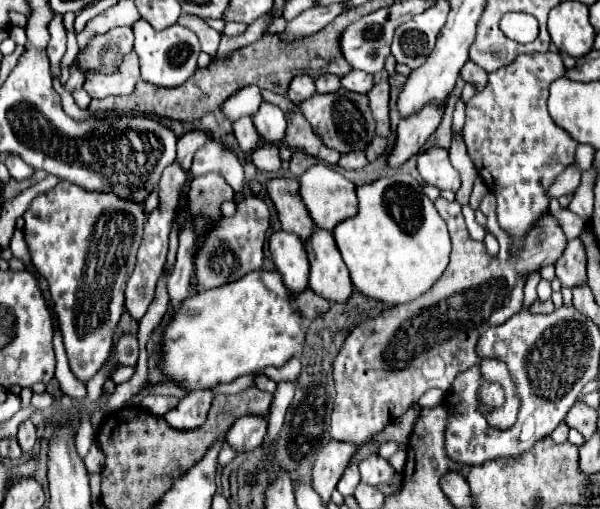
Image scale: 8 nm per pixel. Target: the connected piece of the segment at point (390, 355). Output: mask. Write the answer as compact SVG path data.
M486 192L486 196L480 202L482 212L488 216L488 232L492 232L500 242L498 256L486 256L484 244L474 242L467 237L465 220L461 206L458 202L448 202L444 198L438 198L436 202L438 214L444 218L448 227L451 240L451 254L448 268L444 270L444 276L420 298L386 308L380 316L374 320L366 320L358 324L346 338L344 346L340 348L338 356L334 358L334 382L336 382L336 400L332 410L332 438L334 440L346 440L364 444L372 436L376 436L384 426L400 418L412 402L416 402L424 392L430 388L442 388L448 390L452 386L454 376L464 368L478 362L484 362L480 356L476 356L476 340L478 336L492 328L504 324L510 316L520 312L522 300L524 300L524 282L530 272L536 272L548 264L556 264L558 256L566 248L566 236L554 216L542 218L544 222L540 226L534 226L534 230L526 238L526 248L522 250L520 258L512 258L508 254L508 234L498 226L496 222L496 200L492 192Z

